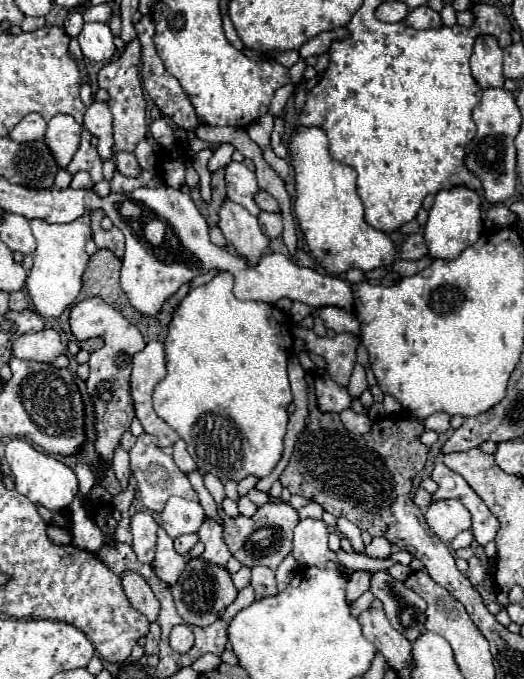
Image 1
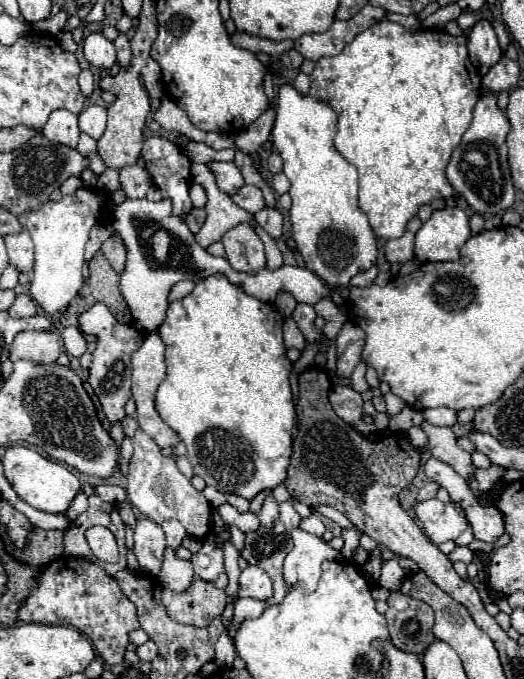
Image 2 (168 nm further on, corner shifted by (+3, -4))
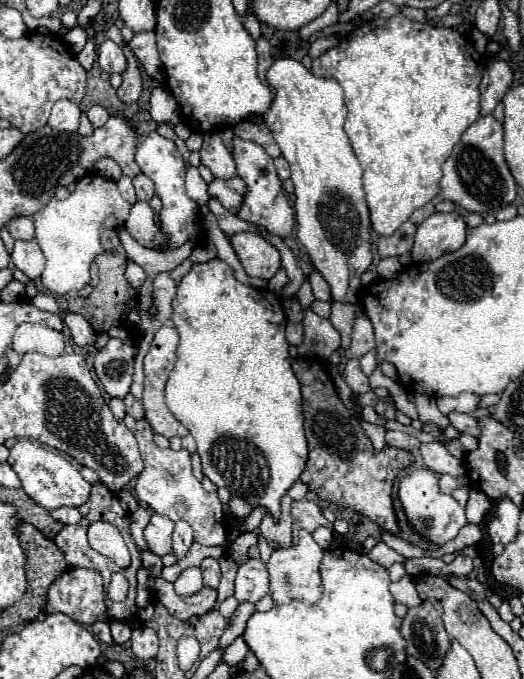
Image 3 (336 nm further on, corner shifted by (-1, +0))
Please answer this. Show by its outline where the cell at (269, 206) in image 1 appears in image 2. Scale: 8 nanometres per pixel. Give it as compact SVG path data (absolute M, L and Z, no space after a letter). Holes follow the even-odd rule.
M243 185L237 193L231 195L231 199L235 201L235 205L239 205L241 209L245 209L249 213L257 213L265 207L265 199L263 199L261 191L253 185Z

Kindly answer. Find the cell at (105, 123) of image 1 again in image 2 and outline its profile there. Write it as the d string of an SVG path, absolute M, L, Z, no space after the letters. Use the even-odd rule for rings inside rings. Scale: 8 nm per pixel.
M89 105L79 113L79 129L93 139L99 139L105 131L107 123L107 109L99 105Z

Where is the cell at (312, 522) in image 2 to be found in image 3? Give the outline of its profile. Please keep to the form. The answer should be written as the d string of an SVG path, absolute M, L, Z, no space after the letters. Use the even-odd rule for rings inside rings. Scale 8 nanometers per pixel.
M317 527L313 533L313 539L323 547L323 549L329 549L331 547L331 541L333 541L333 533L331 533L331 529L329 527Z

